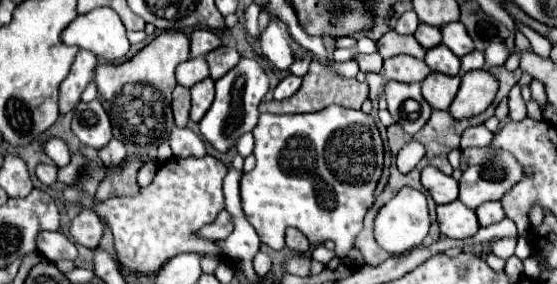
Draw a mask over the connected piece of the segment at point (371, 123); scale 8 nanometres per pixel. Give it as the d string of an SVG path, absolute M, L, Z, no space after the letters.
M343 106L311 114L261 114L253 136L257 164L241 176L241 200L261 242L281 250L285 228L295 226L313 246L333 240L335 254L347 256L363 228L365 212L375 202L373 190L381 178L383 142L375 120Z

